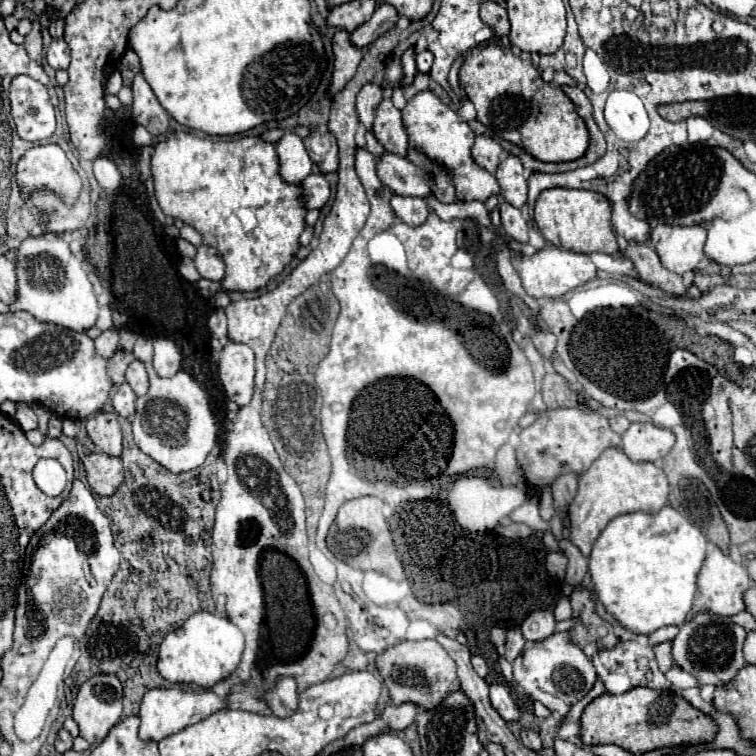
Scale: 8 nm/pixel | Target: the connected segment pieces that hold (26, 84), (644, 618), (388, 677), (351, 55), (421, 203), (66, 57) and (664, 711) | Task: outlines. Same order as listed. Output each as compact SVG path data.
M15 76L9 88L11 116L17 136L29 142L45 142L55 132L55 108L45 86L29 76Z
M671 506L661 508L657 514L621 514L607 524L607 528L599 534L599 538L593 544L593 550L589 554L591 586L605 610L613 614L613 618L633 634L649 636L651 632L663 626L681 626L687 620L687 614L691 612L695 602L695 580L705 560L705 548L707 540L701 534L701 530Z
M437 640L401 642L377 656L377 670L389 688L393 704L411 702L421 710L431 710L439 706L449 694L459 690L457 664Z
M337 30L333 36L333 76L331 76L331 84L327 88L327 96L335 96L339 90L345 88L347 80L351 80L351 76L355 76L359 60L361 60L361 50L355 48L349 42L349 32L345 30Z
M397 194L391 198L391 208L403 222L407 222L411 226L423 224L427 220L427 214L429 214L425 200L405 198L405 196L397 196Z
M63 38L59 40L53 40L49 50L47 50L47 62L53 70L59 70L59 68L67 68L69 66L69 60L71 60L71 54L69 54L69 48L65 44Z
M633 688L623 694L601 694L591 700L581 714L583 744L619 744L627 752L651 752L657 748L679 748L689 744L709 744L717 734L711 718L695 710L673 692Z

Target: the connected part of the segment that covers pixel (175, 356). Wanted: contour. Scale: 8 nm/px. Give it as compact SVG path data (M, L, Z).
M155 338L153 346L155 346L153 368L155 368L157 376L163 376L163 378L175 376L175 372L181 370L181 354L179 354L175 342L169 338Z

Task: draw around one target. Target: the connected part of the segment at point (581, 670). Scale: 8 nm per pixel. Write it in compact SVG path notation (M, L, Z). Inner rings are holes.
M557 632L547 640L525 642L521 656L513 662L513 678L531 700L539 700L551 712L559 712L561 716L565 716L571 706L593 688L597 672L585 652L569 640L569 634Z

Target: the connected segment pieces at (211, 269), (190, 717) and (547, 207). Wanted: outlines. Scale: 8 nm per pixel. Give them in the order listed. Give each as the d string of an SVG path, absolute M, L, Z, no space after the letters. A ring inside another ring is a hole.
M201 244L199 246L197 256L195 256L195 266L197 266L199 274L203 278L207 278L207 280L221 282L223 276L225 276L223 258L219 256L219 252L213 246L207 246L207 244Z
M155 688L149 690L143 700L141 700L141 710L139 710L139 738L141 740L163 740L191 724L197 724L199 720L205 720L207 716L215 714L217 710L225 708L225 698L219 698L211 690L179 690L179 688Z
M569 188L543 190L535 202L533 218L539 234L557 248L567 248L571 252L581 252L581 254L619 252L611 226L611 204L603 194L591 190L569 190Z

